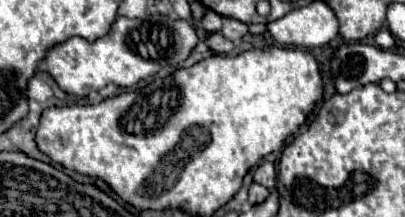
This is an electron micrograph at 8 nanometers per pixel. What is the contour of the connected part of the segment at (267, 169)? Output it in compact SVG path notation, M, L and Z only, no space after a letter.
M271 162L259 164L257 170L255 170L255 174L253 174L253 178L255 178L257 184L261 184L261 186L265 186L265 188L273 188L273 186L275 186L275 180L277 180L277 176L275 176L275 166L273 166Z

